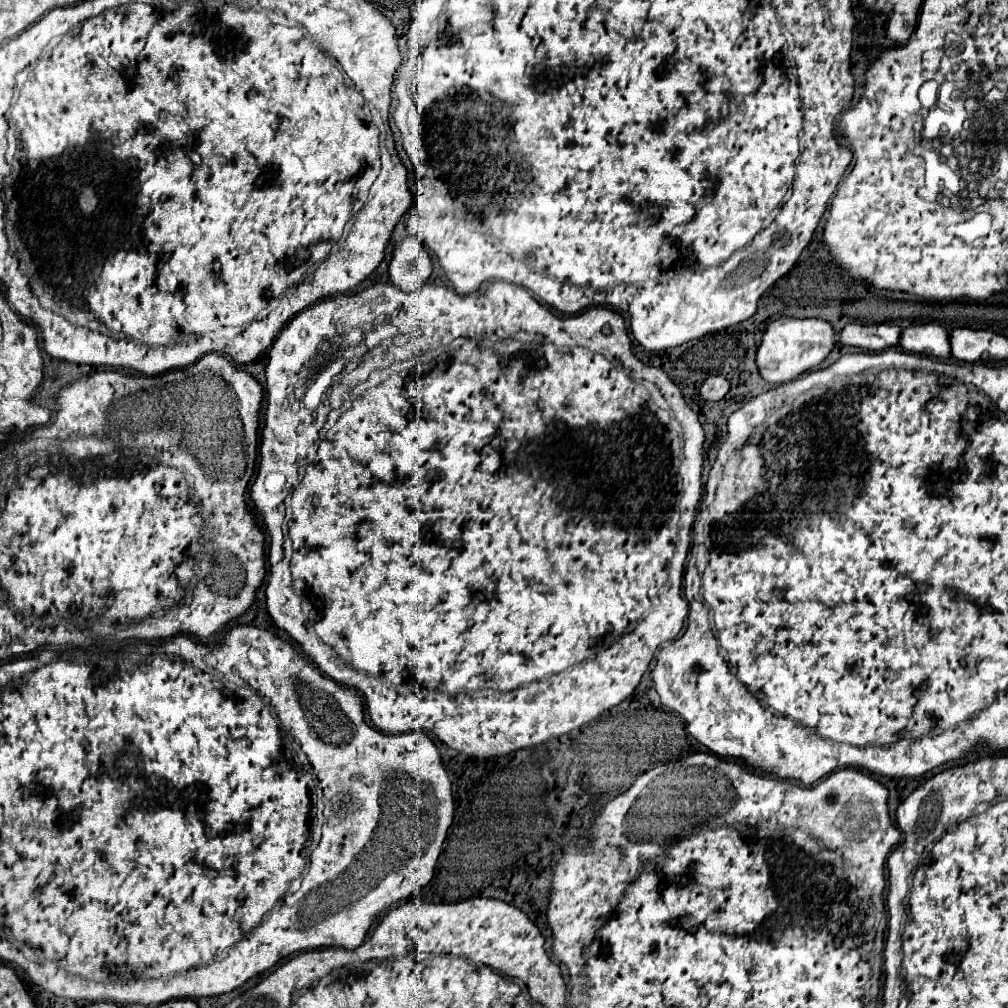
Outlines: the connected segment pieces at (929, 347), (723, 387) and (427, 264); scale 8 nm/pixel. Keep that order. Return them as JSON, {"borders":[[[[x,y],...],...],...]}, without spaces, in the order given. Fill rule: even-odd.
{"borders":[[[[912,325],[900,335],[900,349],[926,357],[950,357],[948,331],[940,325]]],[[[712,375],[708,377],[704,383],[702,383],[702,389],[700,389],[700,395],[706,399],[706,401],[720,401],[726,393],[728,393],[730,385],[728,381],[722,377],[722,375]]],[[[408,233],[406,239],[394,245],[388,273],[390,281],[406,291],[416,291],[428,281],[432,273],[432,261],[418,235]]]]}

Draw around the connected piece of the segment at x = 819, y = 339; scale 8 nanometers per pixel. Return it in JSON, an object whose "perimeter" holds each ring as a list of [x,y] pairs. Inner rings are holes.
{"perimeter":[[[780,317],[772,321],[764,333],[762,343],[756,351],[756,365],[764,381],[772,385],[782,385],[822,363],[826,355],[832,351],[834,343],[836,343],[836,335],[832,331],[832,325],[822,319]]]}

